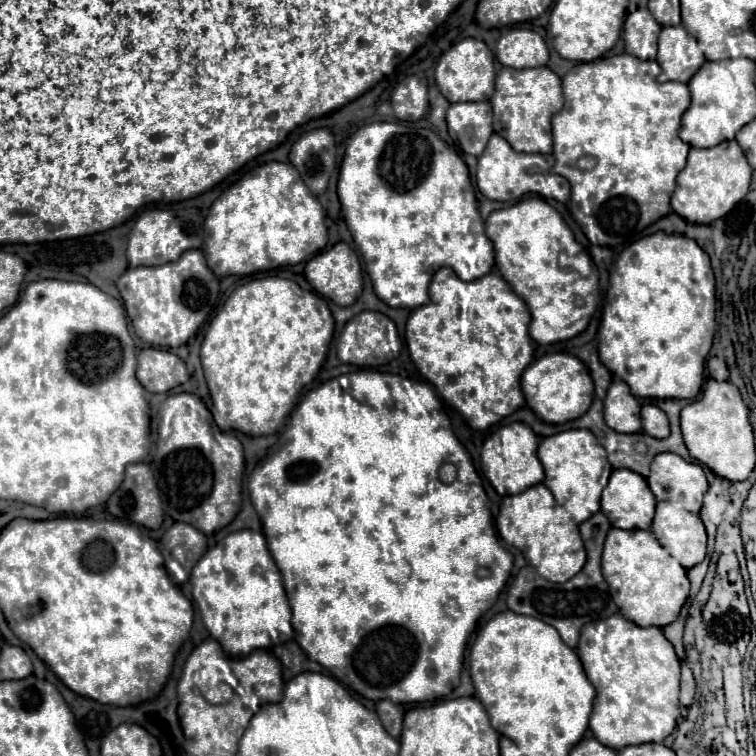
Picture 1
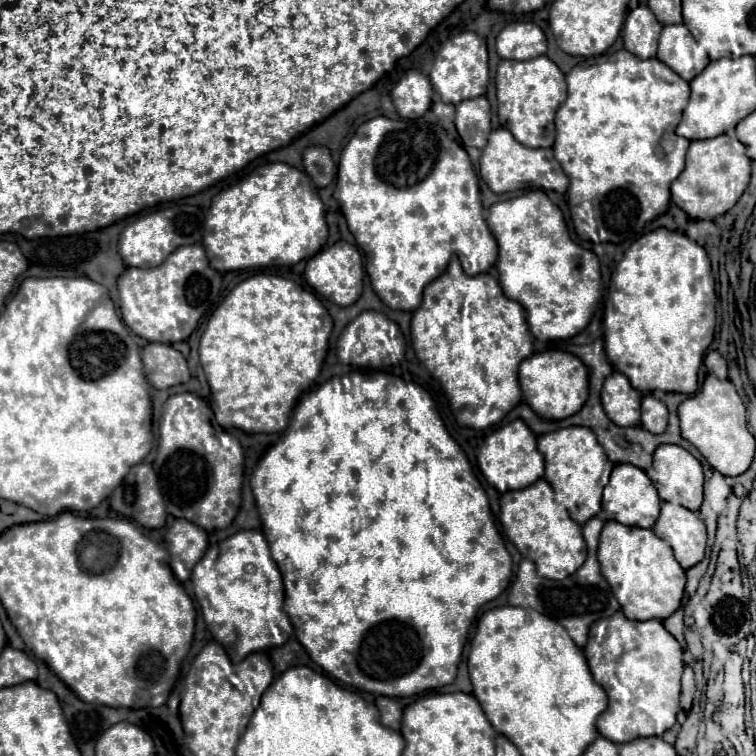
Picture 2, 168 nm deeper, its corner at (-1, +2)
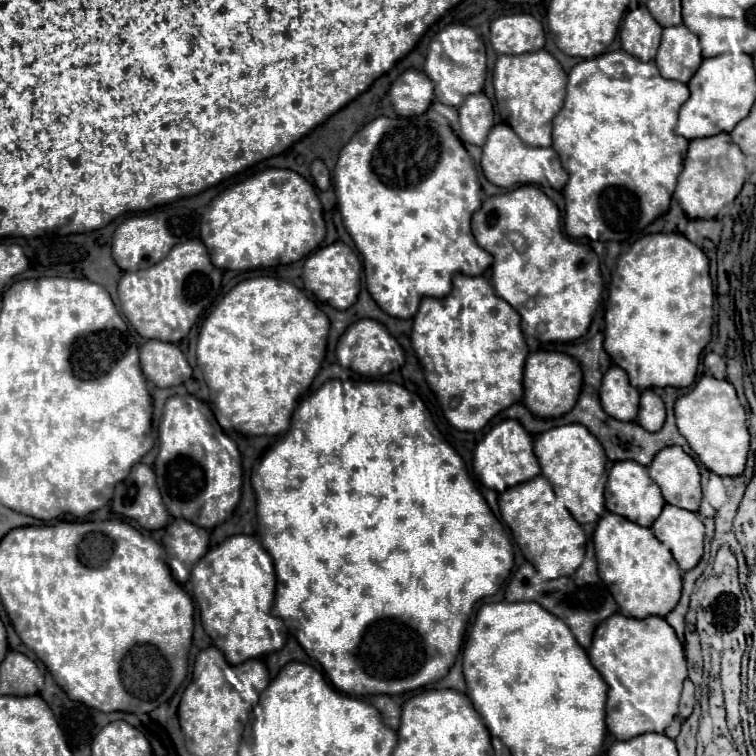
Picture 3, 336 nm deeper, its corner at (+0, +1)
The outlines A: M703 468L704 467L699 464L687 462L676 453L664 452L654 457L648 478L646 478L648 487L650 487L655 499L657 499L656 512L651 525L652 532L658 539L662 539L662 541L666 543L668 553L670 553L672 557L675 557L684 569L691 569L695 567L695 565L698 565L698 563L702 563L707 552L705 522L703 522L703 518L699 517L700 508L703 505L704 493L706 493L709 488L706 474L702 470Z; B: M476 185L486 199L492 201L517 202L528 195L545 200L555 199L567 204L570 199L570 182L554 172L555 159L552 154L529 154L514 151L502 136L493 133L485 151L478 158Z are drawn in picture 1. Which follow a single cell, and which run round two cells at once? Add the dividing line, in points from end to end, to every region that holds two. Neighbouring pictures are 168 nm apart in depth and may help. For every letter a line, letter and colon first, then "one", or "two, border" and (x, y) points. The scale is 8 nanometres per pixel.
A: two, border (657, 502), (659, 500), (678, 502), (687, 510), (698, 514)
B: one

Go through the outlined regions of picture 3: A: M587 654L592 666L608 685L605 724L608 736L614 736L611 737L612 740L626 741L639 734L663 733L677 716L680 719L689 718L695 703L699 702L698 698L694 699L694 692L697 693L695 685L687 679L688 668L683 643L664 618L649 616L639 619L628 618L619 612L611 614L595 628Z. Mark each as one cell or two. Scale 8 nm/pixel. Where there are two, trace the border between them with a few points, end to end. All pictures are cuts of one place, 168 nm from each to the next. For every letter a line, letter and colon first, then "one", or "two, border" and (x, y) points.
A: two, border (686, 679), (682, 683), (678, 701), (678, 715)

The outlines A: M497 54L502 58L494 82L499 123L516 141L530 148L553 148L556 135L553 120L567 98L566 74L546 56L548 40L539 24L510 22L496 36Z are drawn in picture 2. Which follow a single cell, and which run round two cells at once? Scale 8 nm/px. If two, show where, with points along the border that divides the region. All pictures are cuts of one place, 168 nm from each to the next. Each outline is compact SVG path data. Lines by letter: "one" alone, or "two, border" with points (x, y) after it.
A: two, border (545, 55), (539, 54), (522, 60), (502, 59)

